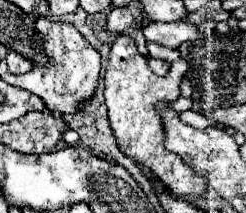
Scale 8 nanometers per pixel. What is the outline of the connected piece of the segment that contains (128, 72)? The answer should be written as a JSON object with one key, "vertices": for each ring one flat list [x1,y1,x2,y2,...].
{"vertices":[[117,35,109,51,109,63,105,73,105,103,109,109,109,123,117,139,119,149,135,159,147,173,155,175,173,195,203,195,209,191,207,179,199,177,183,157,165,149,163,141,163,121,159,121,159,101,175,101,181,95,181,81,187,73,187,61,173,61,165,77,155,75,149,69,149,57,143,57,135,41,127,35]]}

